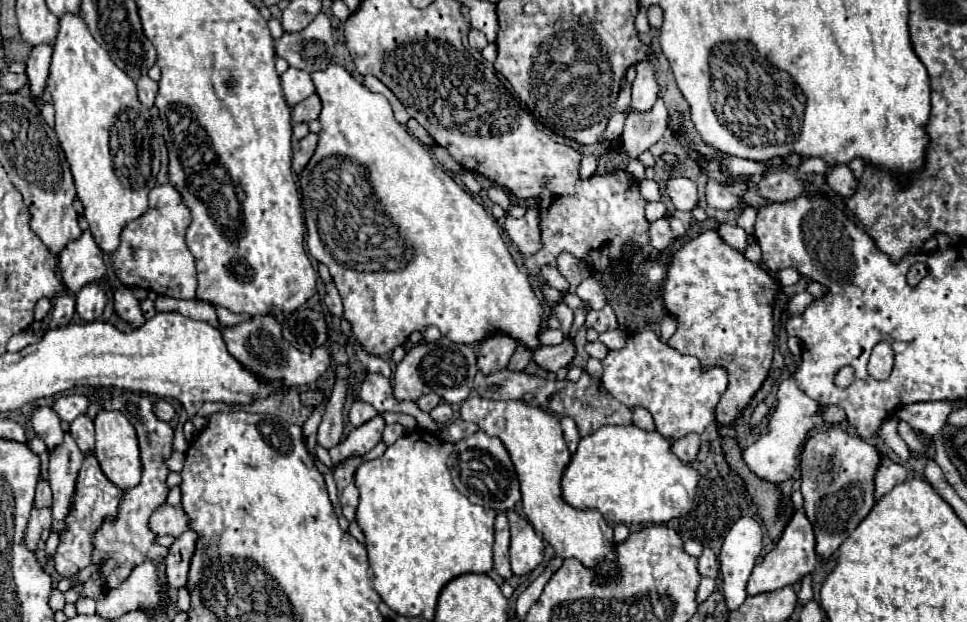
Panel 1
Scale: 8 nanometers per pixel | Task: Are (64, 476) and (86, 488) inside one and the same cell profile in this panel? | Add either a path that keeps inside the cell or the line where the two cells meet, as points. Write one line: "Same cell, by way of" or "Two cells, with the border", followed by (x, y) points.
Two cells, with the border (60, 534), (63, 532), (63, 529), (65, 528), (65, 517), (69, 514), (69, 511), (72, 507), (76, 480), (79, 471), (81, 470), (84, 457)

